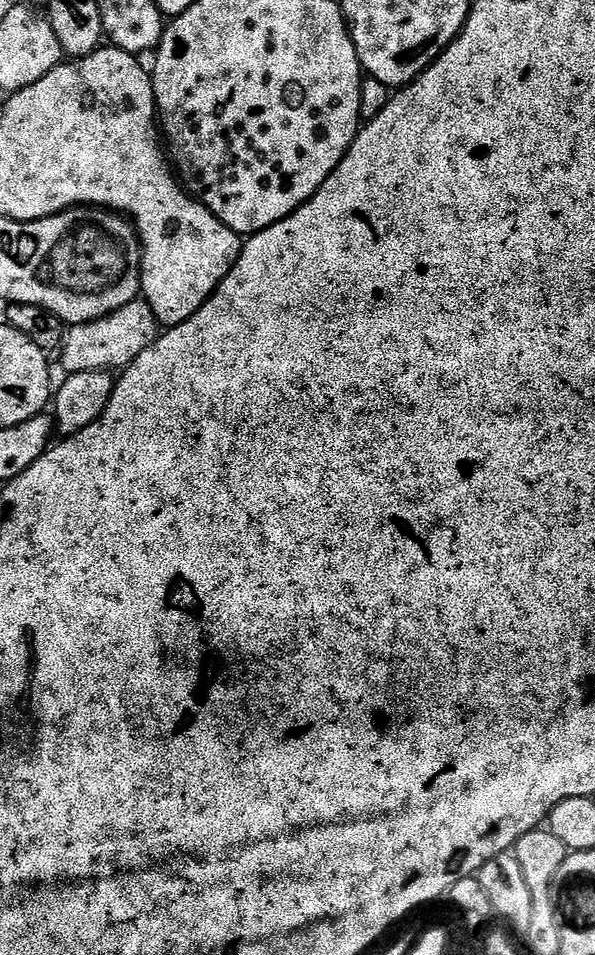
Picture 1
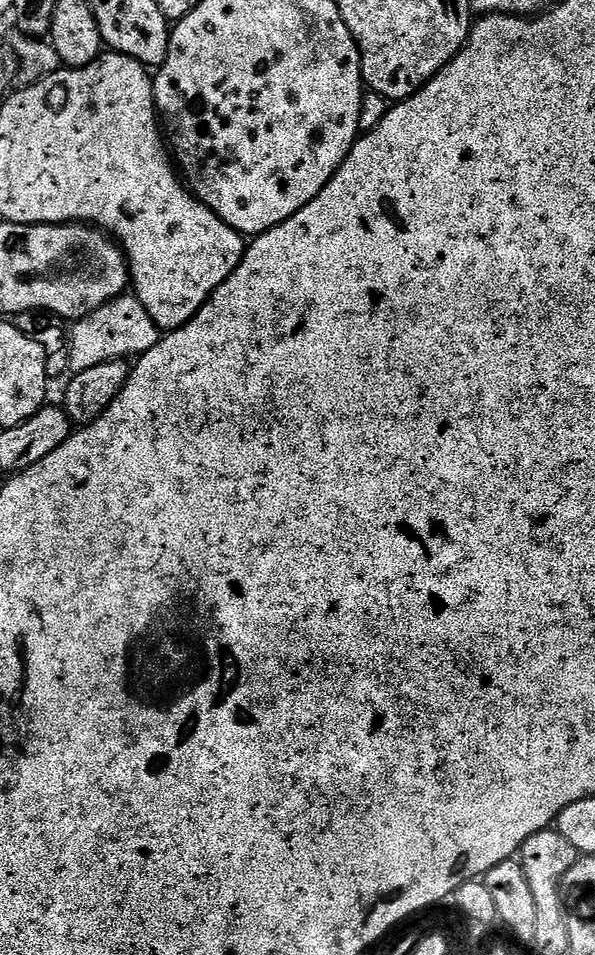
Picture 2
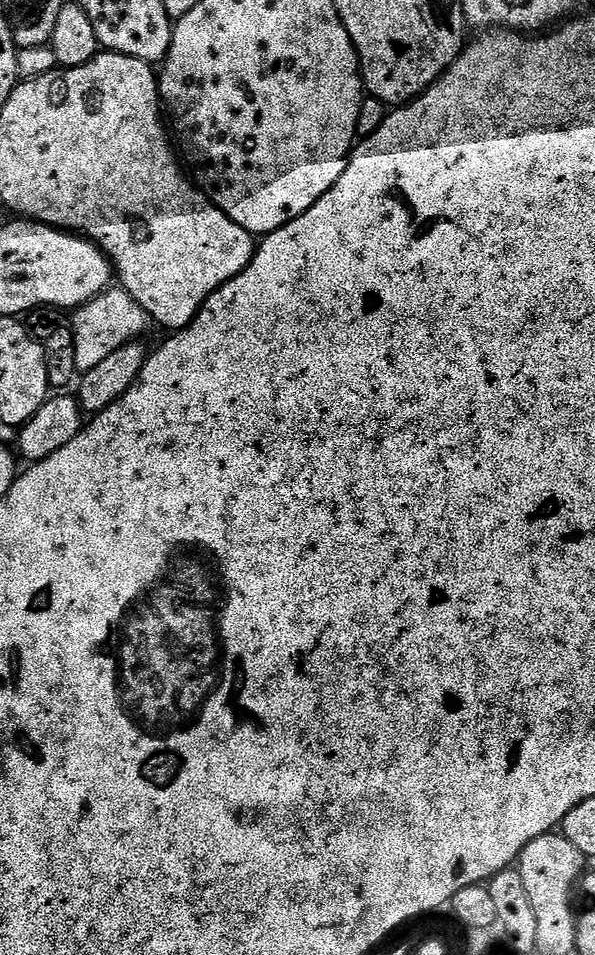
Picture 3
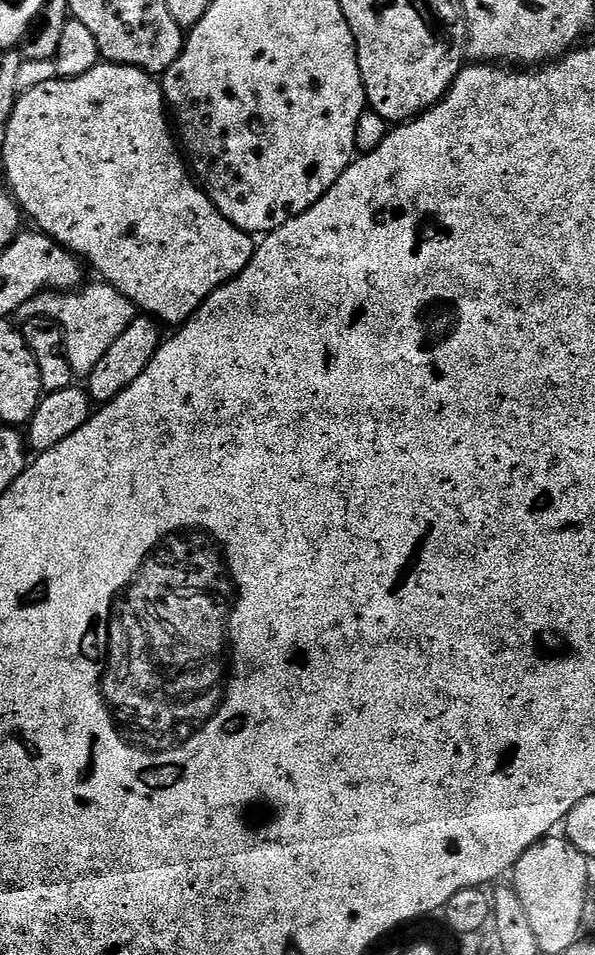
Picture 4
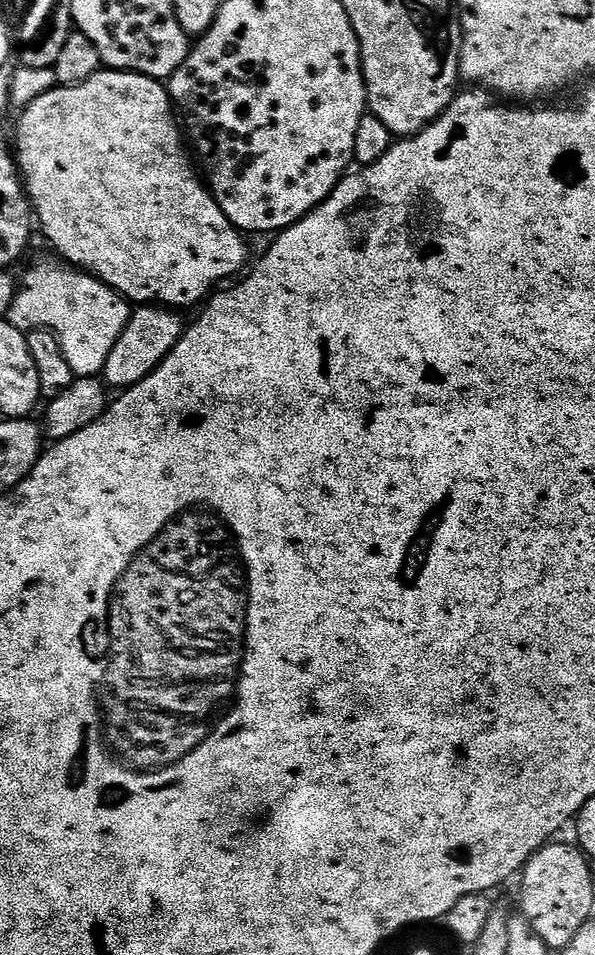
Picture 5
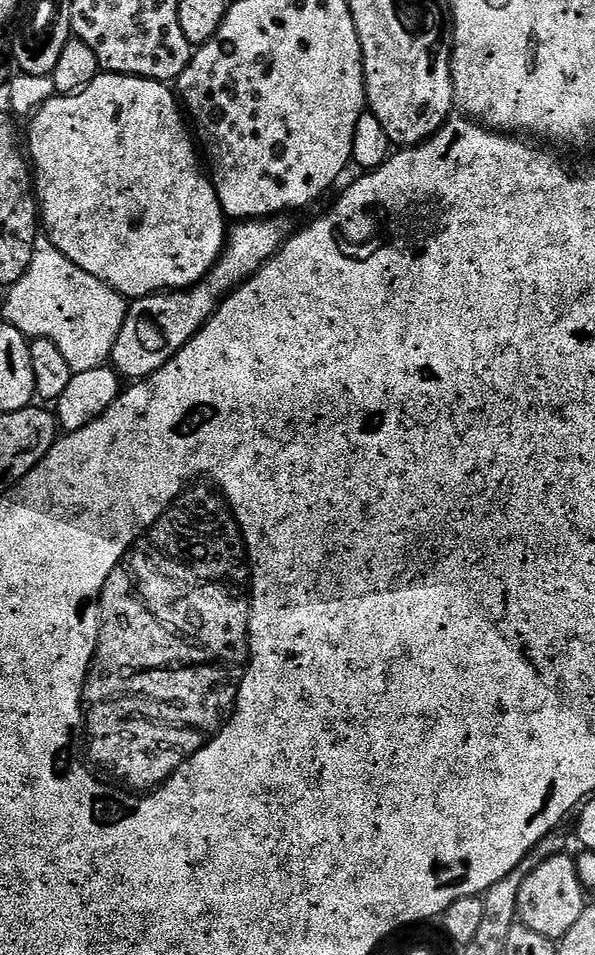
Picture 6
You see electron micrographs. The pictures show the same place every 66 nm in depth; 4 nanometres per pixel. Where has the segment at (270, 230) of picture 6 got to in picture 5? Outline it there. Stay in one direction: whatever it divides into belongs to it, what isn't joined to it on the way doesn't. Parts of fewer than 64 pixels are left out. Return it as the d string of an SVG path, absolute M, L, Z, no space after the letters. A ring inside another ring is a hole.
M140 306L133 311L128 319L126 330L122 330L122 338L114 342L114 350L110 350L110 358L106 358L106 366L102 373L102 379L109 389L123 390L132 388L142 378L149 376L156 367L166 358L166 354L172 349L184 334L186 327L185 321L180 321L181 313L179 311L165 308L163 306Z

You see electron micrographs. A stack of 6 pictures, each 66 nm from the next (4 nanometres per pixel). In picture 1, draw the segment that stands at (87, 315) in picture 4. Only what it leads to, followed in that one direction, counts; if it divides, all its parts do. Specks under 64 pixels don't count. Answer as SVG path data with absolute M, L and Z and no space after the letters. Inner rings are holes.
M138 298L122 310L110 314L101 320L89 324L73 324L67 329L64 347L58 359L64 363L64 372L107 372L123 370L149 348L158 335L158 325L154 318L154 310L143 298Z

